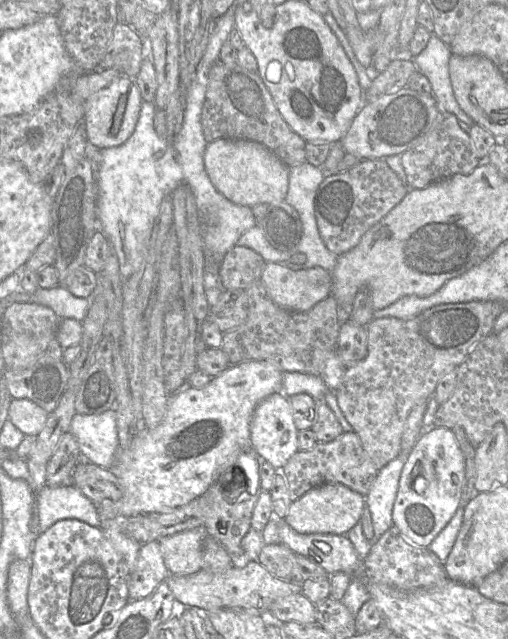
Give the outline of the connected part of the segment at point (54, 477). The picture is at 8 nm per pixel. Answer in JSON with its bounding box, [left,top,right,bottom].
[46,431,81,487]

